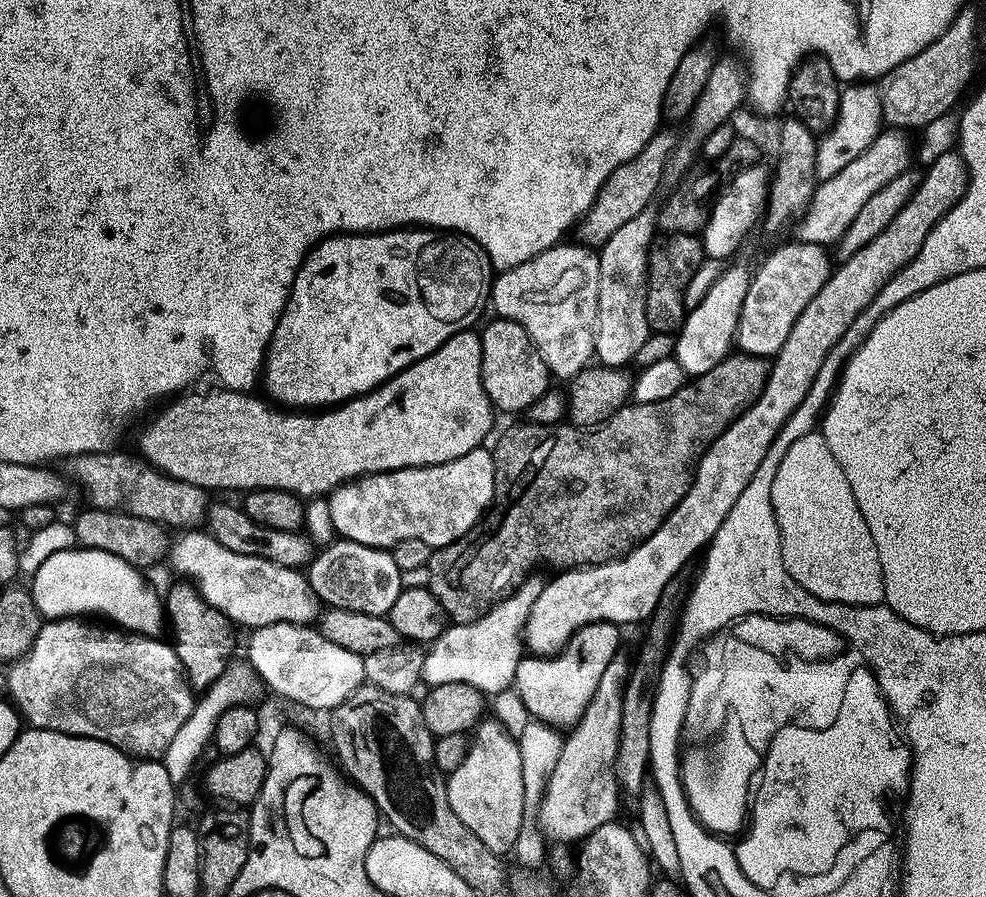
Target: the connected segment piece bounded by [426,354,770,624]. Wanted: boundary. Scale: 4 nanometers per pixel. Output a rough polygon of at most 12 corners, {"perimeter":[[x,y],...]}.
{"perimeter":[[730,354],[604,424],[521,422],[475,531],[433,551],[452,624],[539,564],[605,564],[690,490],[770,364]]}

